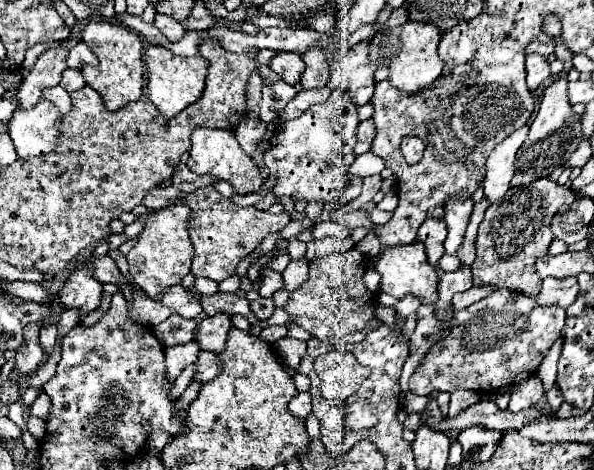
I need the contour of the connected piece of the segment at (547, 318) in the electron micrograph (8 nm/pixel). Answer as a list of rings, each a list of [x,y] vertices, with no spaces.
[[[504,290],[454,314],[456,324],[454,332],[450,332],[450,340],[446,340],[438,352],[428,352],[426,360],[416,368],[410,380],[414,394],[428,396],[434,390],[454,392],[460,388],[484,394],[502,386],[516,386],[536,372],[552,342],[560,338],[566,318],[564,308],[558,304],[540,306],[526,294],[514,294],[504,302]]]

